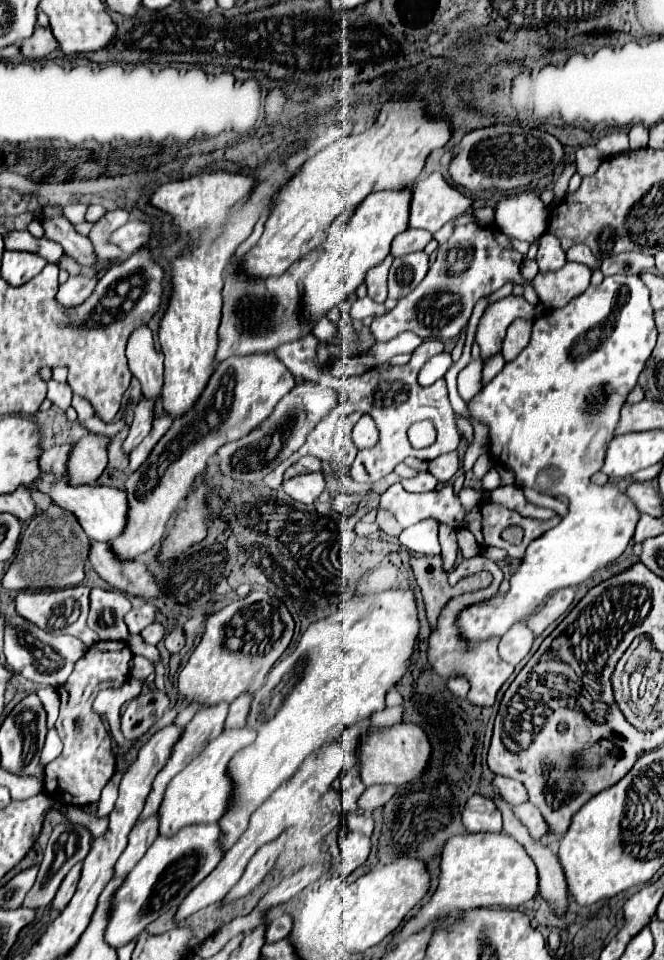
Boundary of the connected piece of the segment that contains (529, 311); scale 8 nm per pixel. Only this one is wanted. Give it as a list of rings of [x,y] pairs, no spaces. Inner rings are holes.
[[[507,295],[499,301],[489,303],[489,307],[483,311],[479,325],[477,325],[477,331],[475,331],[475,341],[481,347],[483,359],[501,351],[505,331],[511,325],[511,321],[517,319],[517,317],[533,319],[535,307],[529,305],[519,295]]]

